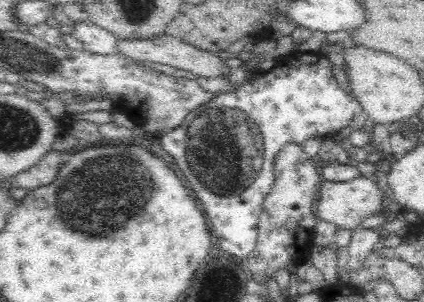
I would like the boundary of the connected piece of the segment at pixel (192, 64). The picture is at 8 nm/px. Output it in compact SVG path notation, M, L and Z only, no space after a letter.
M163 33L158 36L143 39L125 39L118 41L118 51L133 57L136 61L148 61L149 63L161 63L161 65L171 65L177 69L183 69L185 72L191 71L196 77L217 77L220 79L225 74L231 73L234 69L223 64L221 58L217 58L211 51L203 51L191 43L181 40L171 34Z

